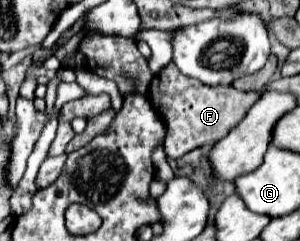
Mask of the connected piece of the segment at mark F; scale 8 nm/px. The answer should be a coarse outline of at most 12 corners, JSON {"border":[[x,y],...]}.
{"border":[[169,62],[149,84],[169,158],[215,144],[261,92],[205,86]]}

